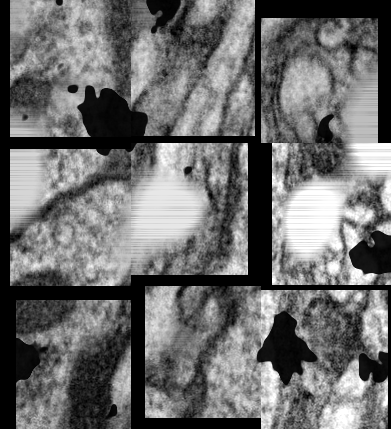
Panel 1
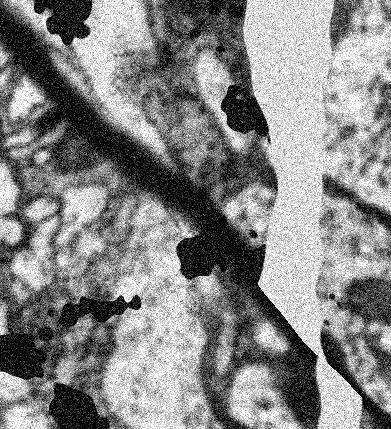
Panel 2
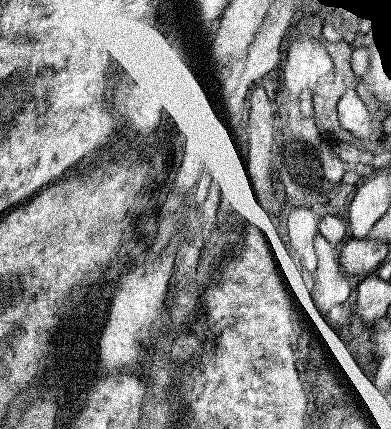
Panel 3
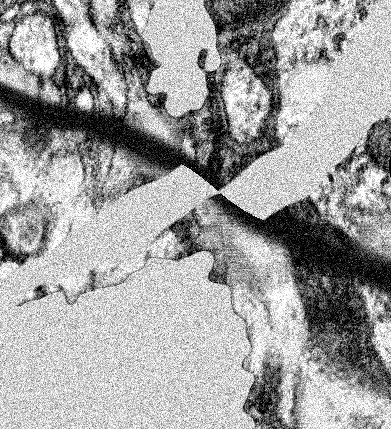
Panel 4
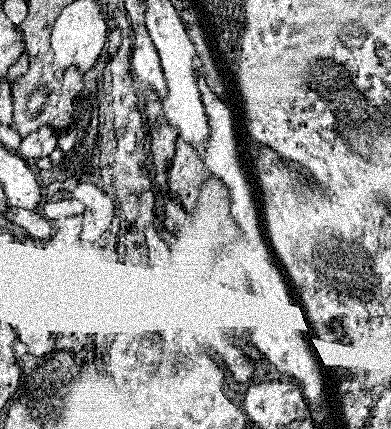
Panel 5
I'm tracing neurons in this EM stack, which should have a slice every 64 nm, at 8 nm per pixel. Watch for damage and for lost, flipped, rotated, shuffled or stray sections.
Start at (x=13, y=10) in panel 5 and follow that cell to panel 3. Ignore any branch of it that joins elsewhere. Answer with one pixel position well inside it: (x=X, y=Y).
(x=360, y=61)

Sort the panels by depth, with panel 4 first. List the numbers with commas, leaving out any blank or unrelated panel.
4, 3, 2, 1, 5

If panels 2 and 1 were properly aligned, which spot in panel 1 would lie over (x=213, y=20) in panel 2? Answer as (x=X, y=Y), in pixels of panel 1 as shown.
(x=132, y=10)

